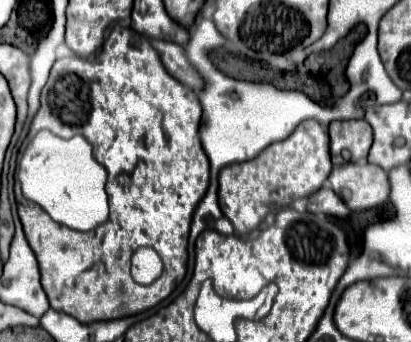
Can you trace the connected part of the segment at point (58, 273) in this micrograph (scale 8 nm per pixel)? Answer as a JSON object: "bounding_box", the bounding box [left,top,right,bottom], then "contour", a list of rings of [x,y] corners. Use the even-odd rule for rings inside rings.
{"bounding_box":[18,26,210,324],"contour":[[[114,26],[110,36],[104,40],[102,52],[92,62],[78,56],[60,58],[54,62],[50,78],[42,88],[40,110],[30,124],[28,138],[46,128],[62,138],[82,134],[86,140],[90,140],[94,158],[108,168],[106,192],[110,200],[110,218],[94,232],[74,232],[70,228],[62,228],[62,224],[54,224],[54,220],[50,220],[42,208],[30,204],[30,200],[18,198],[18,216],[24,226],[26,240],[40,264],[42,288],[48,296],[50,308],[66,312],[84,324],[132,316],[154,308],[184,278],[192,212],[198,200],[204,196],[210,178],[210,164],[202,152],[202,146],[198,144],[200,114],[202,108],[194,96],[194,90],[174,80],[162,66],[158,52],[150,46],[150,40],[132,28]],[[142,246],[154,248],[164,264],[160,278],[148,286],[134,282],[130,274],[130,258]]]}

